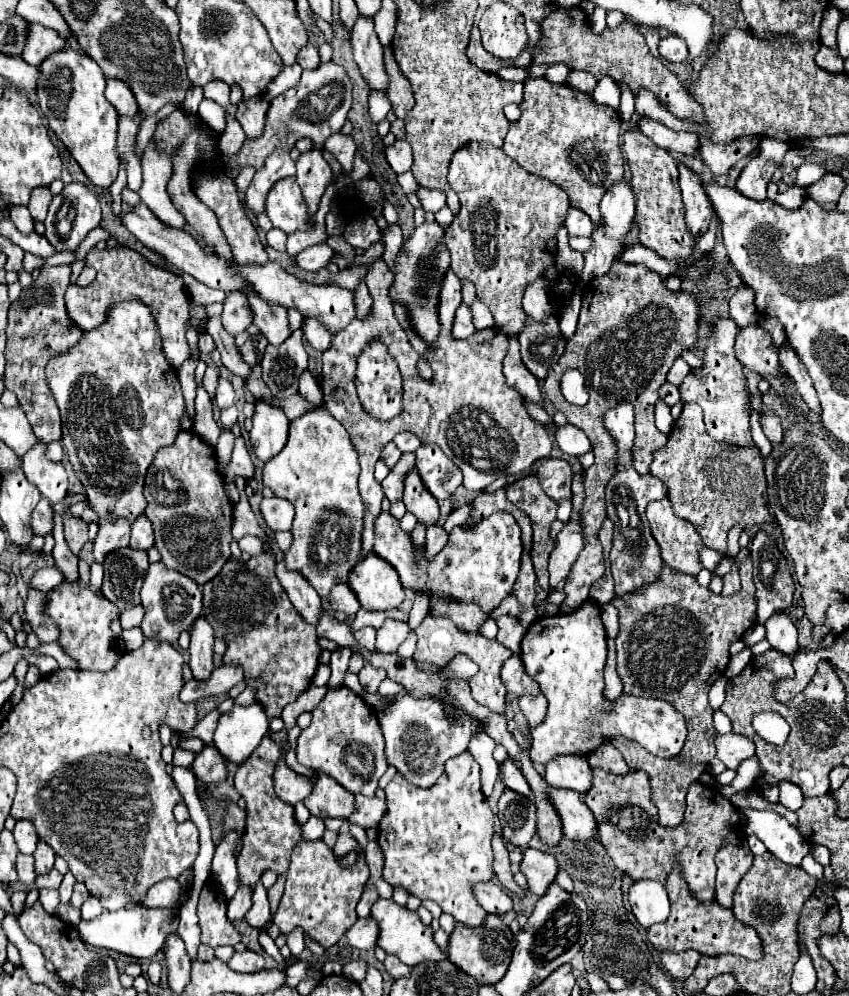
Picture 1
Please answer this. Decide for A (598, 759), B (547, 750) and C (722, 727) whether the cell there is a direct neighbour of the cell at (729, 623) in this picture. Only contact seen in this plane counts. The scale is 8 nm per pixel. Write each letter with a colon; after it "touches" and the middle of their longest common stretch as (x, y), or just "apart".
A: touches (622, 755)
B: touches (677, 710)
C: touches (713, 725)

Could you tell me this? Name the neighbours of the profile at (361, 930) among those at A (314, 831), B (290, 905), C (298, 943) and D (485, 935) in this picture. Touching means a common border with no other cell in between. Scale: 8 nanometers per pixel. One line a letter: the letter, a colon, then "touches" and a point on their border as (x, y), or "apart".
A: apart
B: touches (349, 927)
C: apart
D: apart

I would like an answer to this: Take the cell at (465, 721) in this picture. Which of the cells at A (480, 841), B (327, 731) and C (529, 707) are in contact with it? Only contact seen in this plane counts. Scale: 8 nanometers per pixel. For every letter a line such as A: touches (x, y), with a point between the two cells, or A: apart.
A: touches (438, 776)
B: touches (383, 740)
C: apart

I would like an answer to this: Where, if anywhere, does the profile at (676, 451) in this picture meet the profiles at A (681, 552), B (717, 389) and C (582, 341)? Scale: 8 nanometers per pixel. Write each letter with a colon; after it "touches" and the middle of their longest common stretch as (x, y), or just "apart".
A: touches (686, 521)
B: touches (708, 432)
C: touches (656, 450)

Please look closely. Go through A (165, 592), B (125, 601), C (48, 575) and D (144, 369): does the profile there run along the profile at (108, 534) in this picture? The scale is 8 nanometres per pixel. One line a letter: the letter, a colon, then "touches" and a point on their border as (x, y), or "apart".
A: apart
B: touches (113, 551)
C: apart
D: touches (118, 517)

